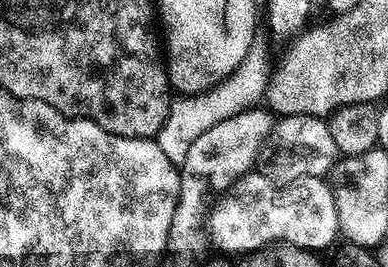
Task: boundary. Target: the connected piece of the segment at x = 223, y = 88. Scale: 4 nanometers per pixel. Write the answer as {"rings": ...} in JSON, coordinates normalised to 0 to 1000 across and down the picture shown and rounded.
{"rings":[[[660,165],[649,172],[616,251],[552,333],[505,360],[454,363],[441,386],[436,434],[405,506],[415,569],[436,584],[446,618],[469,625],[477,584],[487,569],[487,547],[508,524],[508,509],[518,509],[523,494],[539,494],[539,479],[549,479],[554,464],[570,464],[575,449],[590,449],[595,434],[660,408],[680,378],[701,262],[701,247],[688,240],[686,180],[675,165]]]}

